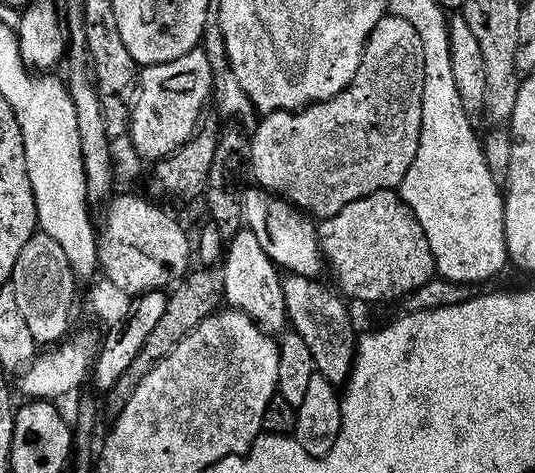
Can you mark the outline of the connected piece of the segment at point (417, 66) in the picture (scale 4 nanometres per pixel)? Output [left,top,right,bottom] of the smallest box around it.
[251,16,427,220]

